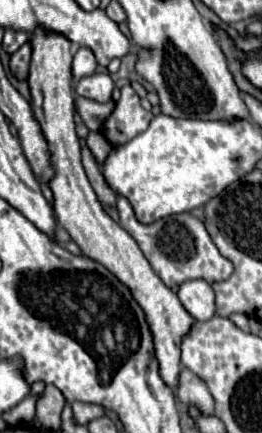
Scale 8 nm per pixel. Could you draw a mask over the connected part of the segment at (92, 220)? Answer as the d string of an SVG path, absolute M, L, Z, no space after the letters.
M37 28L37 32L31 32L29 38L31 44L31 72L29 72L29 88L31 88L31 100L35 118L39 120L43 134L49 142L51 150L51 162L55 166L55 178L49 182L53 196L55 196L55 214L59 220L59 226L63 226L69 236L77 242L81 252L87 258L93 258L101 262L105 268L109 268L129 290L133 292L133 298L141 304L147 322L153 332L155 340L155 356L159 360L159 370L163 380L177 388L177 378L181 370L181 338L189 332L193 318L179 302L177 294L171 292L161 278L153 272L151 264L139 250L137 242L125 232L105 210L99 202L97 194L93 192L83 164L81 164L81 144L75 134L75 104L73 104L73 88L71 88L71 42L57 34L57 32L45 32L43 28Z

